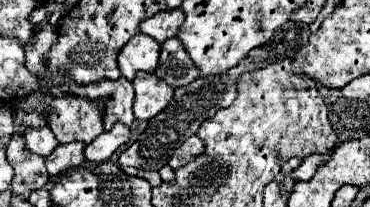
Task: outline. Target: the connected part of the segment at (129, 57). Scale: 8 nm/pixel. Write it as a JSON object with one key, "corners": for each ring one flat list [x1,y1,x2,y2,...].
{"corners":[[138,33,122,47,122,51,118,55,118,65,120,65,122,75,128,81,132,81,136,77,136,73,140,73,140,71,154,73,156,65,158,65,158,55,160,55,160,45,152,37]]}

